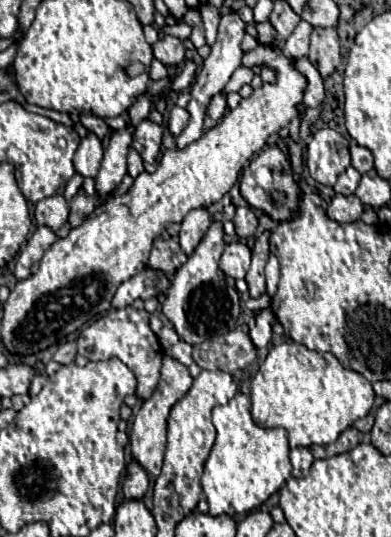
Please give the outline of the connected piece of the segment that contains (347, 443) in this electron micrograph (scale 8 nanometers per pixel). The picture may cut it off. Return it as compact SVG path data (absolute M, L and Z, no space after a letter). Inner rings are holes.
M355 427L345 429L335 443L331 443L331 445L325 447L327 457L333 457L333 455L339 455L339 453L345 453L345 451L353 449L357 443L361 443L361 437L363 435Z

